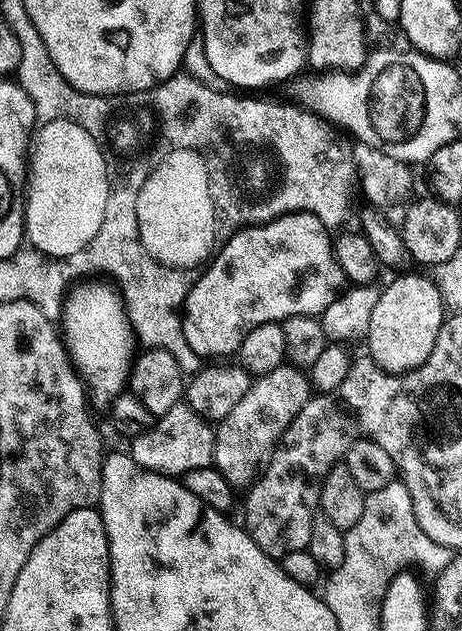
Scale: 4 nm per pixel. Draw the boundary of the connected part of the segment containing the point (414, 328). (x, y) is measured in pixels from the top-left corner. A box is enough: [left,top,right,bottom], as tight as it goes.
[364,272,444,373]

